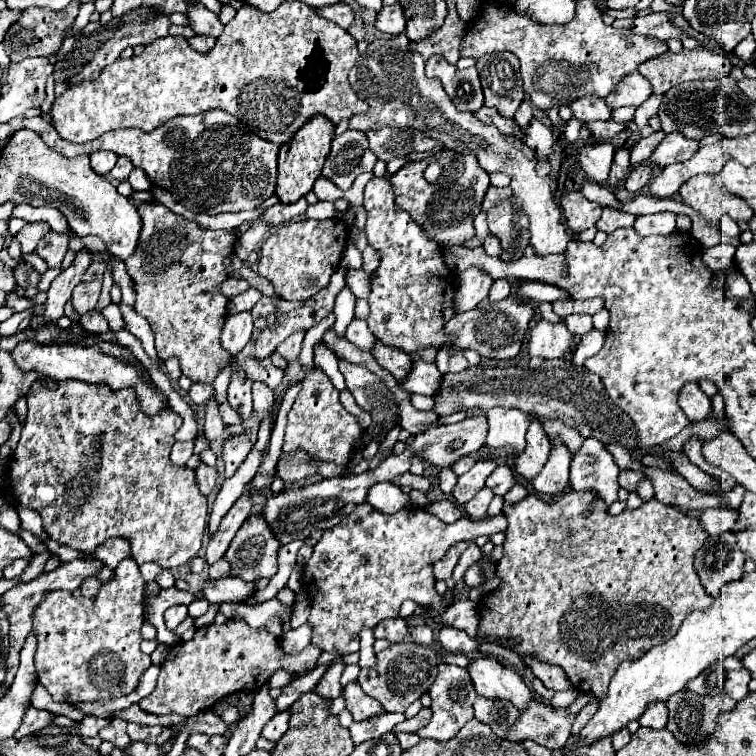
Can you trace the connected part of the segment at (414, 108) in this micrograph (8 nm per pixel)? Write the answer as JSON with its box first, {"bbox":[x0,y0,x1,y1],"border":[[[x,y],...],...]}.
{"bbox":[349,32,571,254],"border":[[[405,32],[393,38],[379,38],[367,46],[367,52],[361,54],[355,66],[349,72],[349,82],[357,96],[369,104],[365,114],[357,114],[351,118],[351,130],[379,130],[385,126],[393,128],[419,128],[427,136],[435,138],[437,142],[445,144],[453,152],[473,154],[479,160],[483,170],[501,172],[511,178],[513,188],[513,206],[523,210],[529,216],[529,232],[531,232],[531,246],[537,254],[561,254],[565,252],[571,232],[563,224],[561,208],[555,204],[549,178],[541,178],[535,172],[537,158],[529,150],[529,146],[519,140],[501,134],[495,126],[487,126],[475,118],[471,112],[461,112],[455,108],[447,92],[443,90],[437,78],[425,76],[425,60],[421,54],[409,50],[409,38]]]}

